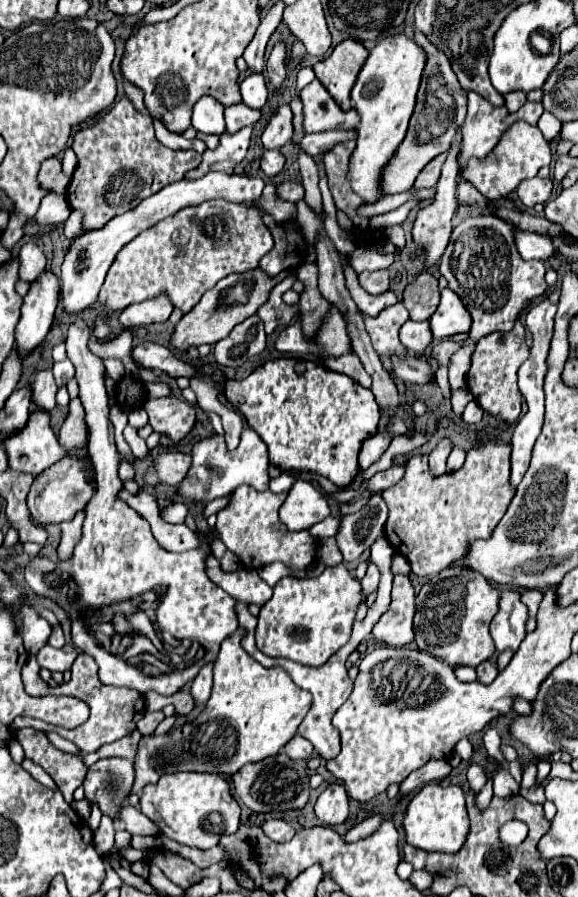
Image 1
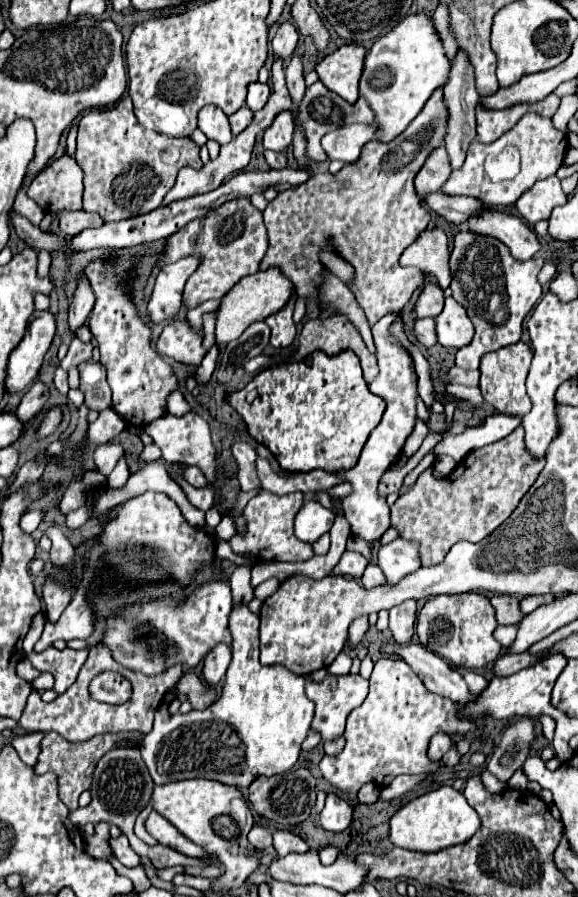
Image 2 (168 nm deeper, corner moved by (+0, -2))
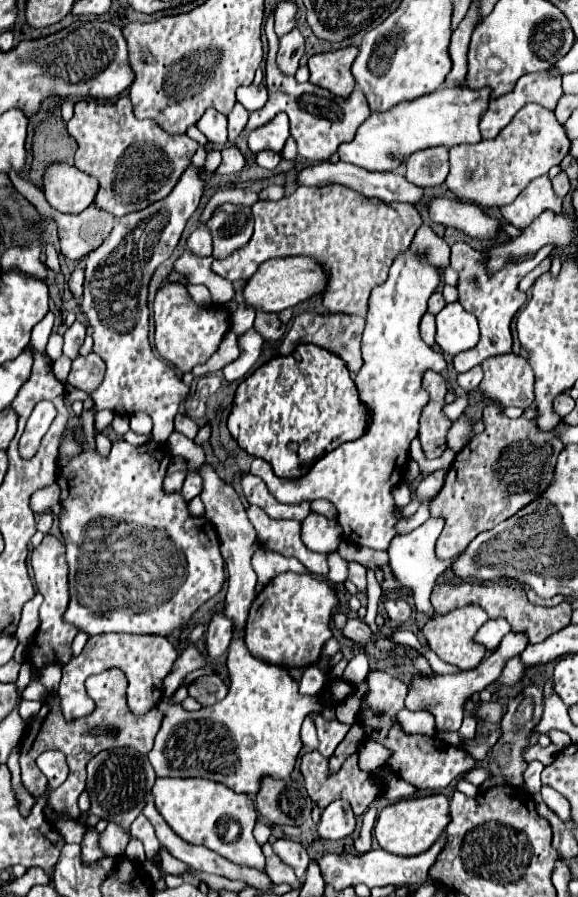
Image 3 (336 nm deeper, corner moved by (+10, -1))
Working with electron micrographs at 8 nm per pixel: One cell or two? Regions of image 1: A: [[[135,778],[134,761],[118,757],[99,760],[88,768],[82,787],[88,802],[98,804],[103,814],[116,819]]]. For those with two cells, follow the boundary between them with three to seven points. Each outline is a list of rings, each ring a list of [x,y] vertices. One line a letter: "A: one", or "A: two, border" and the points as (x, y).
A: one

